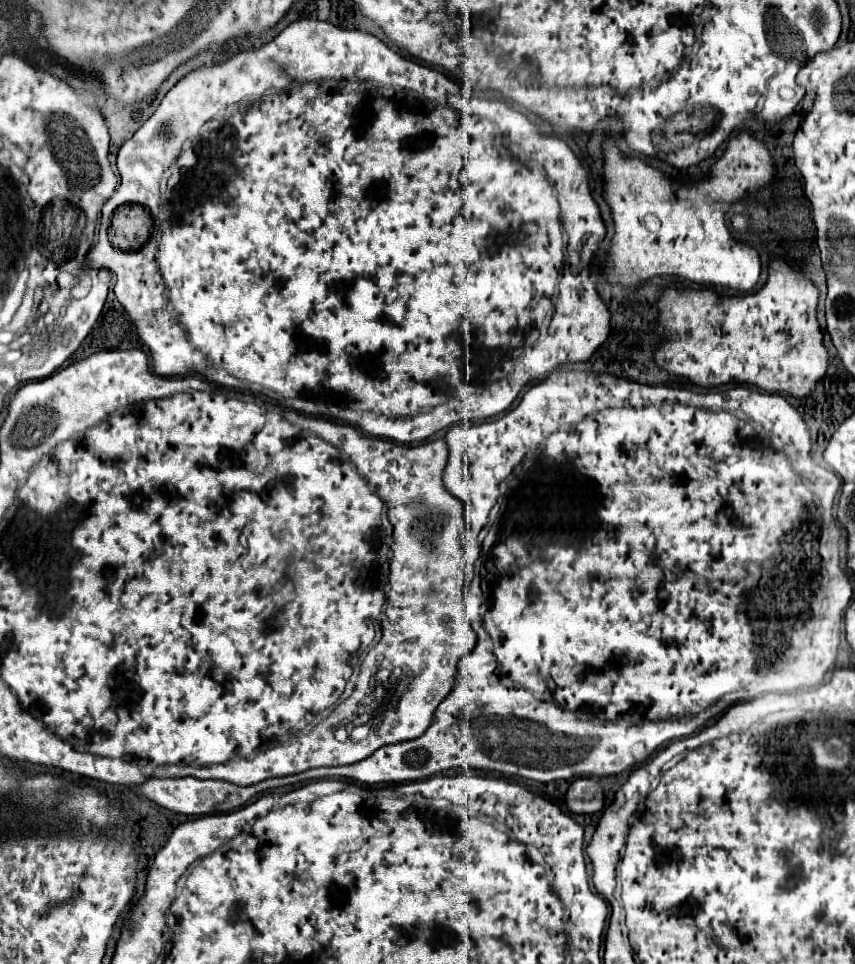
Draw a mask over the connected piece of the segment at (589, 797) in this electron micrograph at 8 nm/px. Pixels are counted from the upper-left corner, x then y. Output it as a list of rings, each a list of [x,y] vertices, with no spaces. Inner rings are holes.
[[[578,778],[566,792],[566,806],[574,814],[594,814],[604,808],[604,790],[592,778]]]

